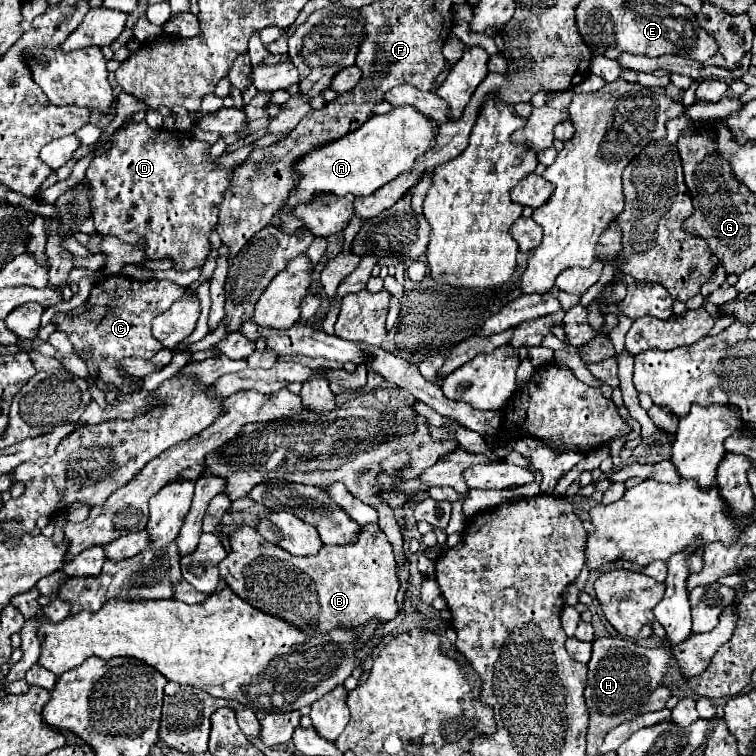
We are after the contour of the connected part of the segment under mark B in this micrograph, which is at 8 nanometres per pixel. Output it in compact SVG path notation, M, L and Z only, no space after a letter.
M247 524L235 528L229 536L231 552L225 560L219 562L219 572L227 580L229 588L239 594L239 598L247 600L251 606L259 610L267 610L275 616L285 618L291 624L299 624L301 628L315 626L321 632L329 632L341 624L363 624L369 618L393 620L397 614L396 595L399 580L396 574L396 562L390 542L385 538L379 524L365 524L359 530L355 544L345 546L321 546L315 556L291 556L275 548L275 544L263 540L255 528Z

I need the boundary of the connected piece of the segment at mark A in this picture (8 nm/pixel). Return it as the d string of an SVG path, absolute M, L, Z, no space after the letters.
M399 106L387 114L371 116L371 120L367 120L355 132L307 154L297 162L301 180L291 190L285 206L293 208L299 202L307 202L315 192L333 192L337 196L369 196L399 174L409 172L413 162L435 146L437 134L437 122L413 106Z

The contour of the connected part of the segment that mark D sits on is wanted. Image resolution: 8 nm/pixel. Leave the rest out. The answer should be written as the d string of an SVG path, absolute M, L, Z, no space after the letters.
M129 122L123 130L111 136L113 146L101 156L95 156L85 172L85 180L91 186L91 204L93 220L101 236L115 236L123 242L145 242L147 258L159 260L171 256L175 268L193 268L203 266L211 246L209 230L217 224L217 212L221 196L231 180L231 170L215 168L215 160L205 156L209 144L189 138L181 132L153 130L145 122Z

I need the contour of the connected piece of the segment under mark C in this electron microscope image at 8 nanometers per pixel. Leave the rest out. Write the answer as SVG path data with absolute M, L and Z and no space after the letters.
M107 276L93 286L83 314L69 316L69 312L57 312L51 322L57 330L67 334L77 352L85 352L87 348L91 350L91 360L99 374L99 364L103 360L117 366L123 358L153 358L163 346L151 336L151 320L181 296L183 288L169 280L139 282L127 276Z

